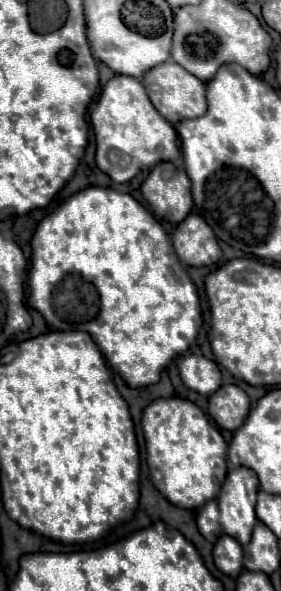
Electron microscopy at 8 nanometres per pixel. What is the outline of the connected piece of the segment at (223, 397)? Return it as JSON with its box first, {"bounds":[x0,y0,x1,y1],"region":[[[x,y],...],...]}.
{"bounds":[210,385,250,431],"region":[[[222,385],[220,391],[210,395],[210,417],[218,423],[218,427],[226,431],[236,431],[250,413],[248,395],[236,385]]]}

